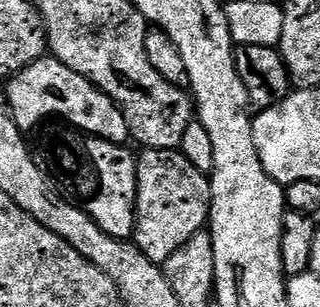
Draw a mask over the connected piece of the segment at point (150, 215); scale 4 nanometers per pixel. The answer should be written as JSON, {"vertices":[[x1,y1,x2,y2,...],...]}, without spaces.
{"vertices":[[145,148,142,153,137,156,137,221,131,240,151,262,164,265,175,250,208,225,213,185,180,151]]}

